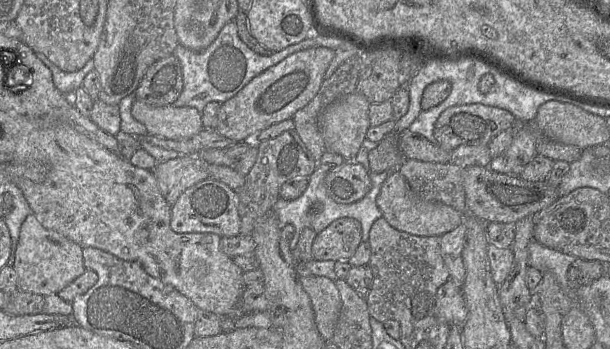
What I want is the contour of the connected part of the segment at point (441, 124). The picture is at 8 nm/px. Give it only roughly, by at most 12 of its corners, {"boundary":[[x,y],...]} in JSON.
{"boundary":[[480,103],[444,110],[437,144],[488,145],[514,125],[509,111]]}

